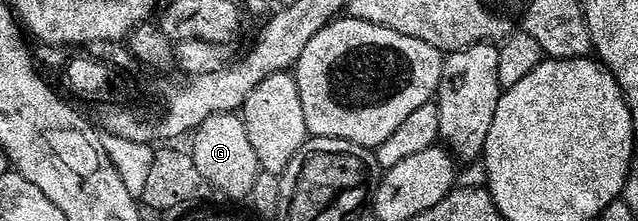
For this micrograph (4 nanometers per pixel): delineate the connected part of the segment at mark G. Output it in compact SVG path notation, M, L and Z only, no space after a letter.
M213 114L208 116L193 131L194 143L188 146L188 153L200 171L200 176L215 191L227 194L230 198L245 199L249 195L260 167L256 160L256 152L252 152L252 143L248 141L248 132L244 128L241 117L233 114Z

